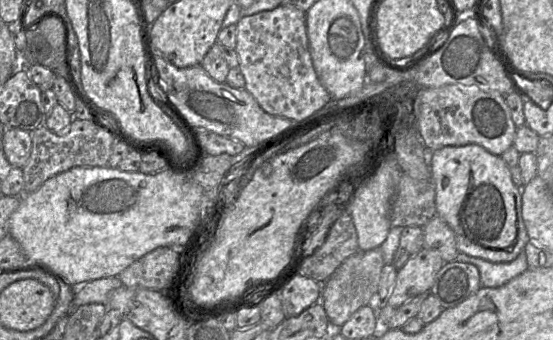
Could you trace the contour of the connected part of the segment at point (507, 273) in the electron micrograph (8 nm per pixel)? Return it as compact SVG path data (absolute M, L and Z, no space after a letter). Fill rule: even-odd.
M523 250L514 260L506 263L491 263L463 253L458 253L455 261L474 265L479 271L481 286L488 288L500 287L528 268Z

